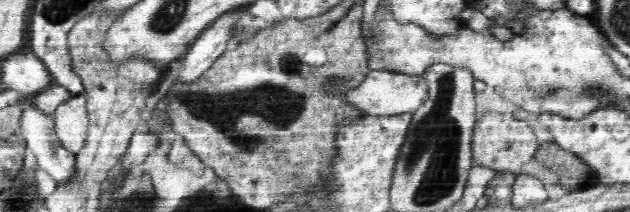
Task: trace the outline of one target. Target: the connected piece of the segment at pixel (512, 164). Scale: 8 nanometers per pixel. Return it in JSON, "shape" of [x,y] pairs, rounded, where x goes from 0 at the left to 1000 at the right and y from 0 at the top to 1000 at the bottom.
{"shape":[[[773,528],[759,561],[751,608],[751,778],[763,778],[787,807],[811,807],[824,825],[829,778],[848,750],[857,693],[851,679],[851,637],[838,575],[819,561],[813,538]]]}

